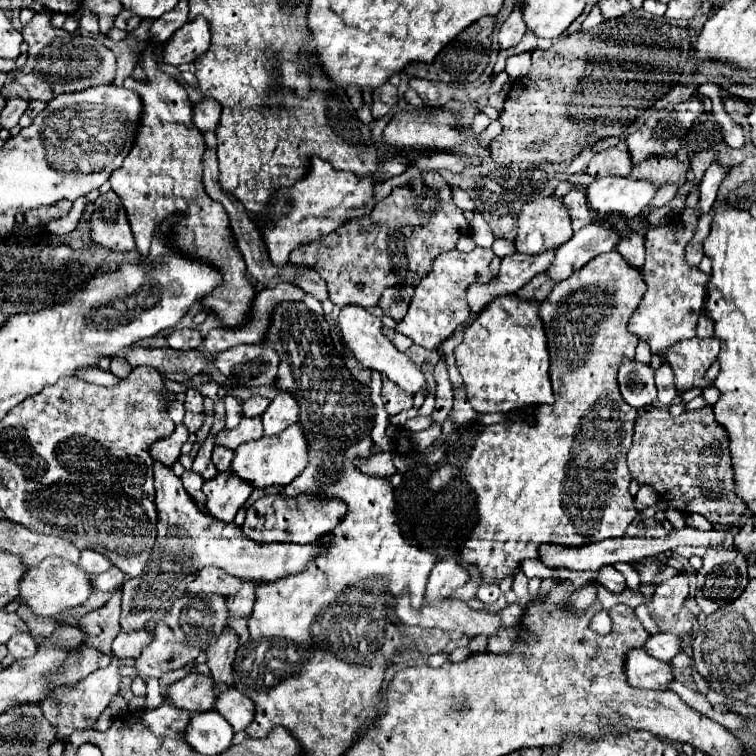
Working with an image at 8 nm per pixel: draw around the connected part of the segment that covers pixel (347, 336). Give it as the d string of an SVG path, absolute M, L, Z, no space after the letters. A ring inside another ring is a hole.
M345 306L341 308L341 314L339 314L339 322L341 322L341 336L343 336L343 342L347 344L347 348L355 354L355 358L365 366L365 368L371 368L371 370L377 370L377 372L383 372L387 374L387 378L391 378L395 384L399 384L405 392L409 394L417 394L423 386L425 386L425 376L423 372L409 360L407 354L399 352L381 332L381 320L377 316L373 316L371 312L367 312L365 308L361 306Z

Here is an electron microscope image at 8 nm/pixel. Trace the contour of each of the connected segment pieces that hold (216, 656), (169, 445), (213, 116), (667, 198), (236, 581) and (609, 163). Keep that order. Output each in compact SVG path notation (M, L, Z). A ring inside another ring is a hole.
M225 628L217 642L207 648L207 664L211 668L211 678L215 682L225 682L233 684L233 660L239 648L239 636L231 630Z
M177 424L171 436L153 442L153 446L151 446L151 456L153 456L155 460L159 460L161 464L171 466L171 464L179 458L181 446L183 446L183 442L187 442L187 438L189 438L189 430L185 430L183 424Z
M203 98L203 102L195 104L195 116L193 116L193 122L199 130L215 130L219 120L221 120L221 104L211 100L211 98Z
M665 184L665 186L661 186L659 190L657 190L659 194L653 198L653 204L649 204L649 208L651 206L663 206L663 204L669 204L675 196L677 196L677 192L679 192L679 186L677 184Z
M203 568L193 582L189 582L187 592L193 594L223 594L223 596L233 596L241 588L241 578L229 576L219 568Z
M619 142L613 148L603 150L601 154L595 154L589 162L587 172L595 174L597 178L603 176L629 176L631 172L631 158L629 150L625 150L625 142Z

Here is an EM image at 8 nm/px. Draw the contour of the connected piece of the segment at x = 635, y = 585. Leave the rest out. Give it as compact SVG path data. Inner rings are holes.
M619 562L617 564L613 564L613 567L623 574L629 588L639 590L641 587L639 573L634 570L630 564Z

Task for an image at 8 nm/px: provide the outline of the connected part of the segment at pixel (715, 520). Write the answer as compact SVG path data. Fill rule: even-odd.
M655 406L641 412L627 466L631 478L639 484L651 484L661 496L669 496L669 506L683 514L701 514L711 524L735 524L745 514L745 502L733 490L729 438L717 426L711 408L687 410L681 416L671 416L667 408Z

